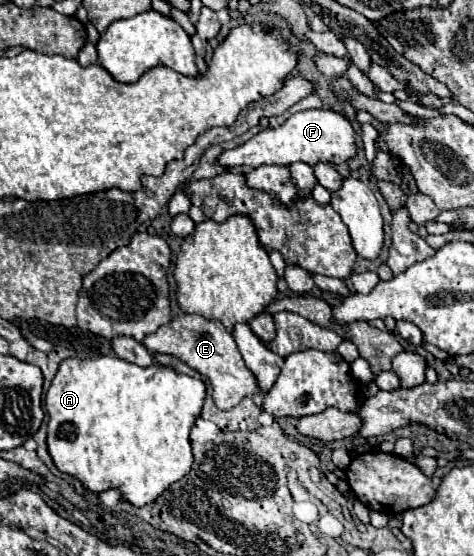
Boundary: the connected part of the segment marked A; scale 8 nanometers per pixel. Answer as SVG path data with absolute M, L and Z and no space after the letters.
M117 356L99 358L67 358L45 394L45 408L49 414L47 424L47 452L63 474L77 478L89 492L119 490L121 500L133 506L145 506L165 492L169 484L181 480L193 464L189 432L201 412L205 400L205 384L197 378L177 374L169 366L153 364L141 368Z

